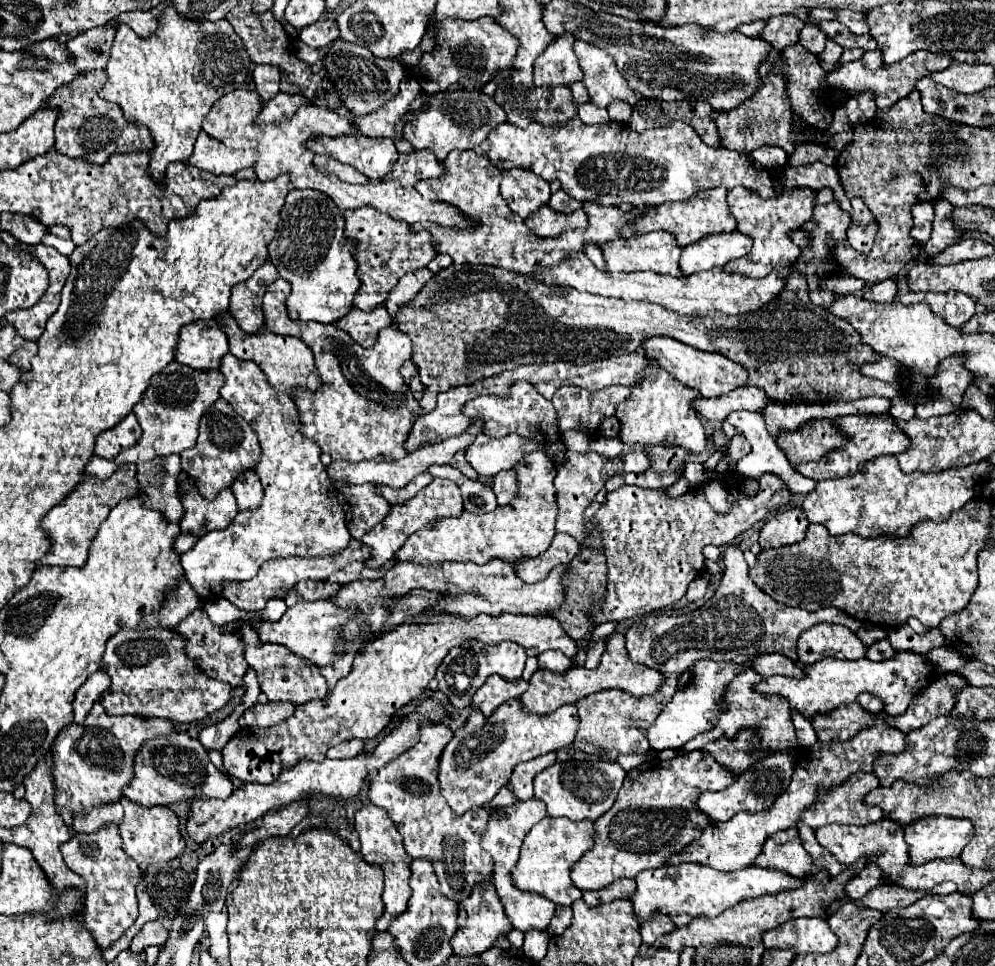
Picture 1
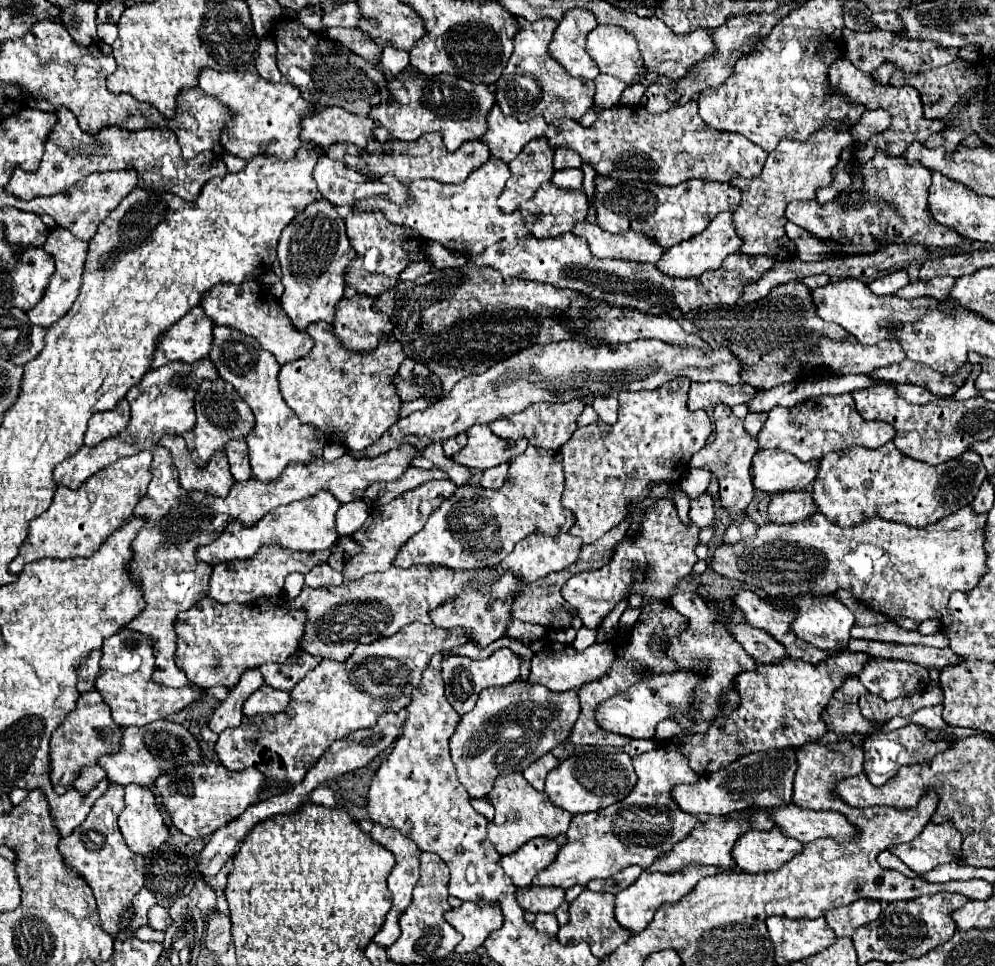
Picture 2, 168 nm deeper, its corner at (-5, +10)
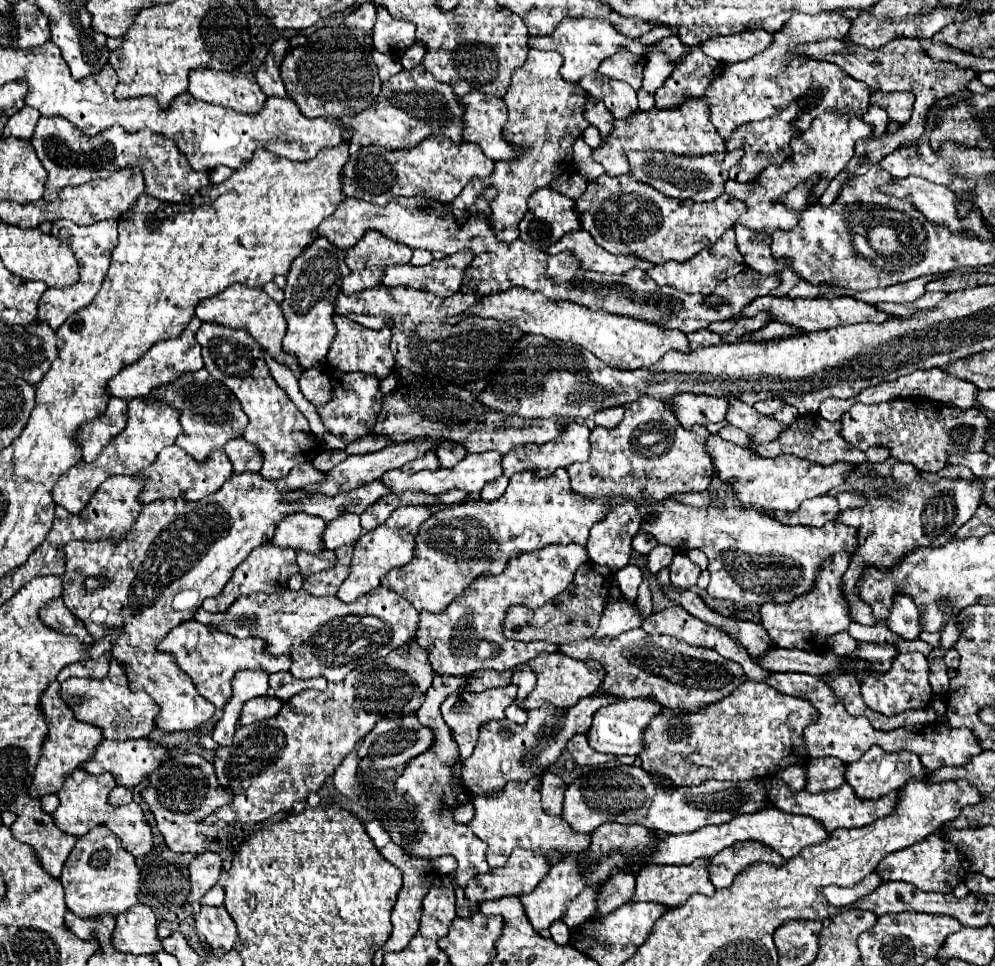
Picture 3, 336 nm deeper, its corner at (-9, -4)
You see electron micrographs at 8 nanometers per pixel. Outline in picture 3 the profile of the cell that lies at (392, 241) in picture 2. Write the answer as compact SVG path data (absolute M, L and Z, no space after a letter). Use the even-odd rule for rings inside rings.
M366 232L366 236L346 250L346 264L352 270L342 282L344 294L356 294L364 288L382 284L384 268L394 264L408 264L412 250L404 244L388 240L380 232Z

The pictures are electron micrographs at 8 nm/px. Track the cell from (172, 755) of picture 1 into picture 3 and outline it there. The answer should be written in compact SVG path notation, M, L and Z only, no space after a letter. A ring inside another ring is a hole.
M140 738L140 740L126 740L126 742L112 742L112 740L104 740L94 756L84 764L84 770L88 774L102 774L102 772L110 772L116 780L118 786L124 788L134 788L138 784L142 784L144 780L148 780L150 772L156 772L156 768L160 768L164 762L168 762L168 748L150 740L150 738Z

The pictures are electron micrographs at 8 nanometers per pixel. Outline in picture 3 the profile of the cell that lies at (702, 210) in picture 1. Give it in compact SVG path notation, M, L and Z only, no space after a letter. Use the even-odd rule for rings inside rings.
M602 174L598 180L588 182L584 196L576 200L576 210L582 214L582 228L610 254L634 254L660 264L668 260L686 262L712 246L746 212L746 204L728 194L704 204L672 200L632 176L610 178ZM598 202L608 202L608 212L598 212Z

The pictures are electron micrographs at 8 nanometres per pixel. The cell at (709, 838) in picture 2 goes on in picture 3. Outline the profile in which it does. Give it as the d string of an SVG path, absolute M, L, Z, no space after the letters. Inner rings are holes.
M708 858L694 860L692 864L646 864L642 870L636 872L636 892L632 900L646 900L646 902L660 902L666 904L668 908L684 904L692 894L706 894L712 896L716 892L714 884L710 882L710 872L708 872Z

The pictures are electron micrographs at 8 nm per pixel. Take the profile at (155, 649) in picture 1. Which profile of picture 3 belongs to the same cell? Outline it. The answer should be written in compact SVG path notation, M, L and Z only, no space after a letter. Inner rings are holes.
M114 658L110 660L110 672L104 680L68 678L62 684L60 694L70 704L76 718L100 726L106 740L146 738L156 728L156 716L160 714L158 704L150 696L146 696L146 692L132 692L128 688L126 668Z

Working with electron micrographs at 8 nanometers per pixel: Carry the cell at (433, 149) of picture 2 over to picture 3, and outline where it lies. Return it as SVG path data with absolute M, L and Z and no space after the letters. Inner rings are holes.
M428 136L412 150L388 152L376 146L364 146L356 154L350 154L342 172L344 194L348 198L360 198L378 206L386 206L398 196L424 196L440 202L452 202L466 184L474 178L488 178L494 170L494 160L484 156L476 144L452 144L444 136Z

